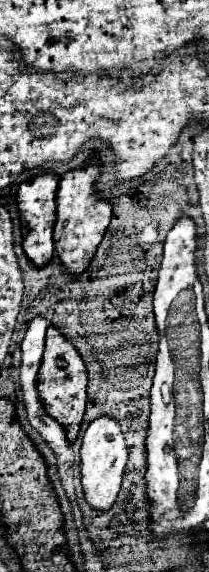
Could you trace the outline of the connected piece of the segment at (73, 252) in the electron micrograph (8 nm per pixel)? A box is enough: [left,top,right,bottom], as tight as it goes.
[54,158,112,278]

